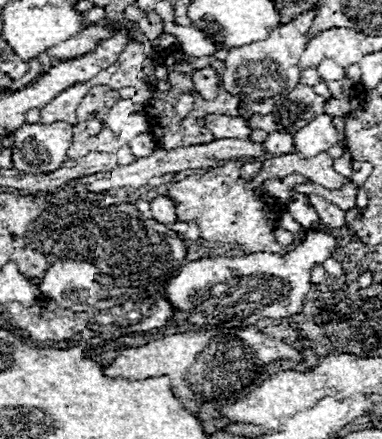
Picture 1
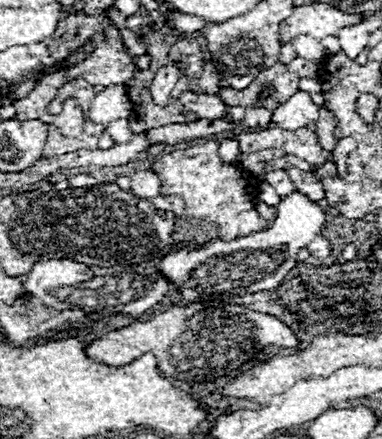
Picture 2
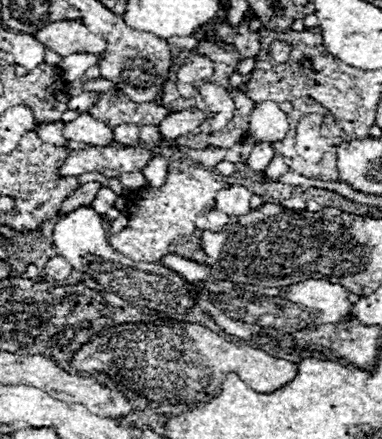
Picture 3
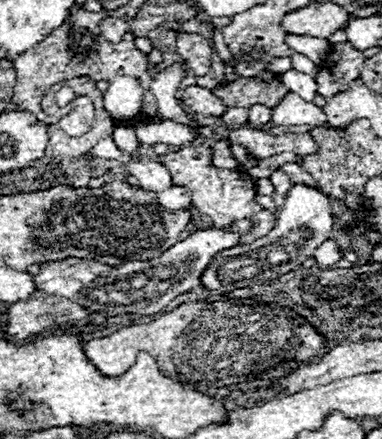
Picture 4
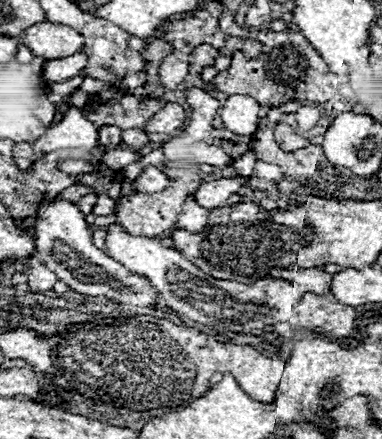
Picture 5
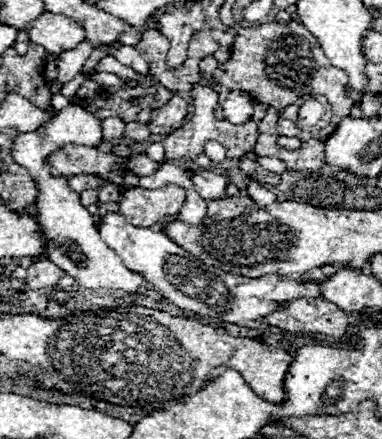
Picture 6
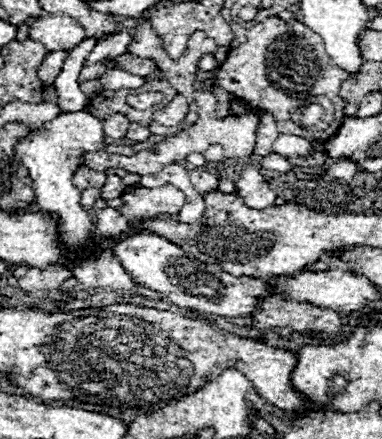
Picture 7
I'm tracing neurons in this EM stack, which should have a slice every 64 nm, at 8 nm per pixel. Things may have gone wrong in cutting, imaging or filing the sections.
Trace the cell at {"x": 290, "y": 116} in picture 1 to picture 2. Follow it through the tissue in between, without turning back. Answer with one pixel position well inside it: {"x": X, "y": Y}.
{"x": 272, "y": 87}

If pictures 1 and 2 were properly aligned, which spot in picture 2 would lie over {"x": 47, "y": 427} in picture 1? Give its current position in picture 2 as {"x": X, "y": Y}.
{"x": 30, "y": 425}

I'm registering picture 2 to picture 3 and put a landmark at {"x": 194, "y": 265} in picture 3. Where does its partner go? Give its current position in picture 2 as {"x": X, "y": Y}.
{"x": 186, "y": 246}

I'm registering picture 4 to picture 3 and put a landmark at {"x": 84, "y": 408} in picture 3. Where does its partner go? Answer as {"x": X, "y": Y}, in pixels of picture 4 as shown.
{"x": 297, "y": 390}

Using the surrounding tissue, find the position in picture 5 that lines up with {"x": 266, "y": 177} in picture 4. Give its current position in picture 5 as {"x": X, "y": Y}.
{"x": 100, "y": 198}

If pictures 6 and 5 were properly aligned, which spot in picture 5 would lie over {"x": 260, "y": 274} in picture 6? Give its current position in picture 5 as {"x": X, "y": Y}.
{"x": 259, "y": 281}

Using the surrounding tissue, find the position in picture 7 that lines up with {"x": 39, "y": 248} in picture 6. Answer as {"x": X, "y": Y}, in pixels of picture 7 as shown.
{"x": 39, "y": 248}

